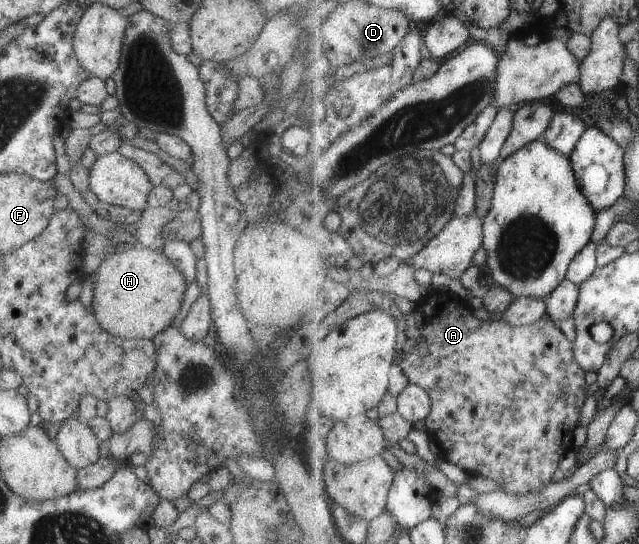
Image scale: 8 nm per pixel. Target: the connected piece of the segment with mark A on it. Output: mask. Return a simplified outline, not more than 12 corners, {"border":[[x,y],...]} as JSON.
{"border":[[431,289],[400,368],[446,461],[553,482],[587,398],[546,314],[479,320]]}

